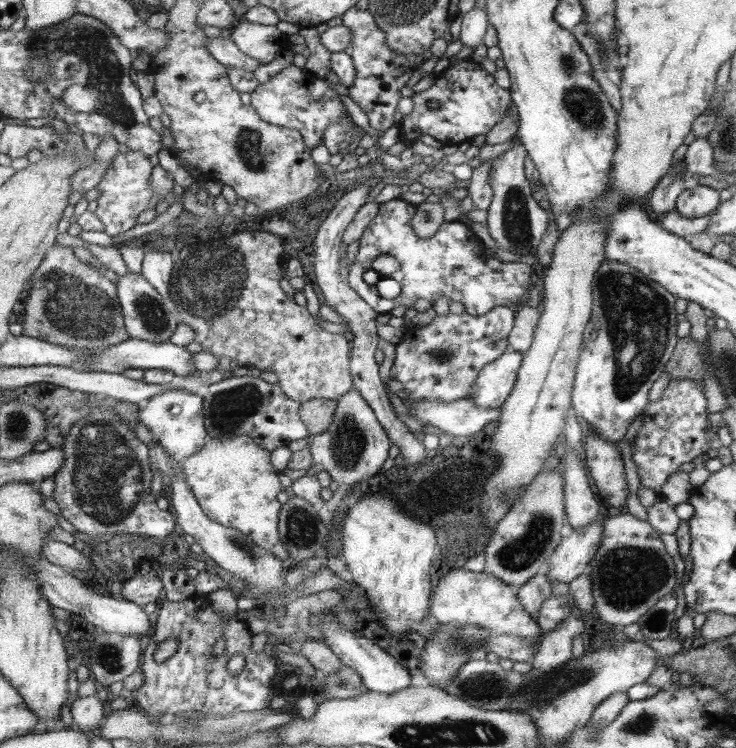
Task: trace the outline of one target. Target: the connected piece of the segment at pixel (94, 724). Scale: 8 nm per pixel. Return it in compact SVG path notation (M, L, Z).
M97 693L93 696L76 697L70 707L74 726L86 732L96 732L108 712L107 704L100 700Z

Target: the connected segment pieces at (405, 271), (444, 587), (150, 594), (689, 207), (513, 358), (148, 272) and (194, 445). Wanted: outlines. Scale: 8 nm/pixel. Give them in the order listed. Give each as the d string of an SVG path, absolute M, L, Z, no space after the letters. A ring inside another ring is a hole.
M400 197L381 204L379 212L359 239L360 250L350 267L346 282L381 318L386 318L396 306L414 306L420 298L434 302L440 296L446 296L449 301L462 302L466 313L474 316L482 316L494 307L522 302L524 295L532 288L532 276L538 269L530 264L510 262L504 263L501 271L492 270L486 265L487 248L472 229L460 220L445 221L432 238L420 239L410 225L415 210L416 205L408 204ZM380 254L392 254L401 260L401 270L395 276L401 284L401 294L392 300L379 296L376 288L366 284L362 278L364 273L371 270L372 261Z
M465 568L452 569L441 577L430 600L430 613L442 624L476 624L488 630L488 634L508 634L528 640L538 640L540 625L526 611L518 596L505 581L486 572L474 572Z
M148 570L141 575L128 577L124 582L122 594L127 601L132 601L140 606L155 602L163 585L155 576L155 570Z
M698 185L696 188L681 192L675 211L686 219L703 218L713 214L718 204L720 204L720 198L714 188Z
M508 348L502 357L482 368L467 398L480 407L501 407L513 392L522 362L524 354Z
M146 250L146 253L143 255L141 274L168 304L171 304L169 283L173 264L174 258L172 258L171 252Z
M166 390L140 407L138 419L141 425L146 425L152 432L154 440L164 448L167 455L172 455L180 462L190 458L190 455L194 455L208 442L204 426L203 398L198 393Z

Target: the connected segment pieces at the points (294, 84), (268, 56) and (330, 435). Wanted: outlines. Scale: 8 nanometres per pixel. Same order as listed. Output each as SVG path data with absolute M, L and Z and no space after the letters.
M290 65L276 73L265 84L251 92L251 105L262 120L300 131L308 148L314 148L323 138L324 129L350 115L348 109L340 102L340 94L331 88L328 78L317 77L303 68Z
M248 21L234 26L227 35L244 54L258 59L262 64L268 64L291 45L289 35L280 32L276 26Z
M350 389L336 401L338 405L328 429L310 437L312 462L322 464L324 470L330 474L331 480L335 480L339 485L356 482L361 482L362 485L368 478L380 473L380 466L388 458L389 434L384 426L380 426L381 421L378 420L373 407L360 395L358 389Z

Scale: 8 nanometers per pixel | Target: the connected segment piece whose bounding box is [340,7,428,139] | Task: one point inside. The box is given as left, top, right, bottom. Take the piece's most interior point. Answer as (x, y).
(381, 72)

